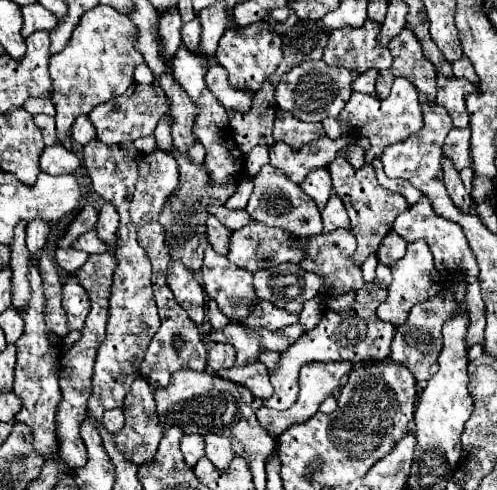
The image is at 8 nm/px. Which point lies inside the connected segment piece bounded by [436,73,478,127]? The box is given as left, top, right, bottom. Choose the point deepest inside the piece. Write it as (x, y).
(451, 91)

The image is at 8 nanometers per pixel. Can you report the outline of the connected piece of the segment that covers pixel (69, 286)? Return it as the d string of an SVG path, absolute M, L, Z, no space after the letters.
M72 275L64 283L62 307L64 307L66 317L68 317L68 329L80 331L84 325L84 317L88 315L90 301L88 301L88 295L84 293L84 289L80 287L80 283L76 281L76 277L72 277Z

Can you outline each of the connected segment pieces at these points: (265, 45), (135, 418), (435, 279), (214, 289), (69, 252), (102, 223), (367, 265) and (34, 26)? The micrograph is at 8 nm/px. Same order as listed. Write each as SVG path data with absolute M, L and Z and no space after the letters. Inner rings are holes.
M266 21L254 23L246 29L234 27L228 29L216 49L216 61L228 71L230 85L238 89L250 89L258 91L260 85L276 71L278 63L282 61L282 49L280 49L280 35L274 31L274 27Z
M138 377L132 383L132 391L124 399L124 417L126 417L124 427L112 435L114 445L126 461L134 465L142 465L144 461L150 461L152 455L156 453L156 445L160 443L160 429L162 429L162 423L156 417L156 401L152 397L152 387L142 377Z
M424 241L408 243L408 251L406 251L406 255L392 267L392 275L394 275L394 281L392 281L392 285L388 287L388 299L380 305L380 309L378 309L376 315L378 315L382 321L392 323L394 327L402 325L402 323L408 319L408 313L410 313L410 309L412 309L416 303L428 301L428 299L432 299L434 295L438 295L438 293L444 289L444 277L436 271L432 253L430 253L430 249L428 249L428 245L426 245Z
M210 245L204 251L202 279L208 297L214 299L220 311L236 323L242 323L248 317L254 307L252 301L260 301L252 285L252 273L232 265L228 257L216 253Z
M68 247L68 249L54 249L54 251L52 251L52 257L54 257L56 265L58 265L60 269L64 269L66 273L74 273L74 271L80 269L80 267L84 265L84 261L88 259L86 253L80 253L80 251L72 249L72 247Z
M104 203L100 209L96 233L98 233L100 241L104 241L108 245L110 255L116 253L116 231L118 231L118 213L116 213L116 209L112 209L112 205Z
M375 254L370 255L361 266L361 271L365 282L373 282L376 278L376 268L378 259ZM374 273L374 275L372 275ZM370 275L370 277L368 277Z
M40 3L26 5L22 9L22 17L24 17L24 27L22 27L24 37L30 37L36 31L52 31L58 23L56 15L50 13L48 9L44 9Z

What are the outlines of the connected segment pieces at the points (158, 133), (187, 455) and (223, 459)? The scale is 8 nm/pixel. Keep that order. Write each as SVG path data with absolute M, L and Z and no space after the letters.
M162 117L158 121L154 137L156 137L156 149L160 149L160 151L172 149L172 135L170 135L170 119L168 117Z
M184 435L180 447L182 447L182 455L188 467L194 467L198 459L204 457L204 437L202 435Z
M208 433L206 435L206 457L218 469L226 469L230 459L234 457L234 451L230 447L228 437L222 437L222 435L216 435L216 433Z

